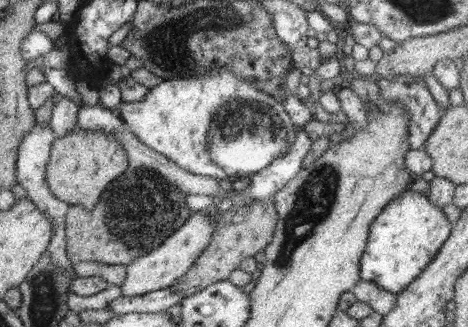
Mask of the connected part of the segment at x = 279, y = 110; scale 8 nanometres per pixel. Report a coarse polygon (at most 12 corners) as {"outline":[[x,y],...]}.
{"outline":[[228,67],[113,109],[194,174],[250,176],[296,140],[283,102]]}

